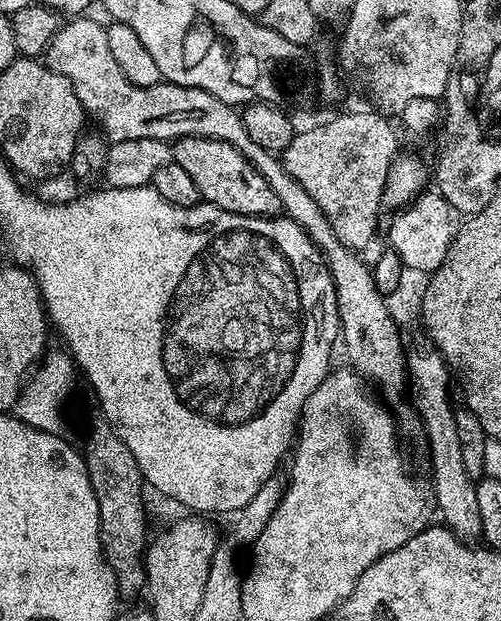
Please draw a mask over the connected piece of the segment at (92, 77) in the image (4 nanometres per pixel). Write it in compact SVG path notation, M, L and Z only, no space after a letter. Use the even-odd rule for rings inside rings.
M69 18L50 41L42 59L50 69L54 69L54 73L62 73L62 77L74 85L74 93L78 93L78 101L85 112L100 122L99 130L105 140L113 144L139 139L175 141L186 137L210 137L237 147L254 165L257 173L266 177L266 185L274 189L281 212L293 219L320 250L320 256L332 274L338 332L344 338L344 351L352 362L349 363L351 370L364 376L389 404L398 402L409 382L408 362L404 356L406 339L400 336L400 327L384 304L387 303L385 296L380 295L375 287L373 268L368 263L364 264L357 252L338 241L328 218L322 209L318 209L318 203L310 197L310 193L306 193L306 189L302 189L302 185L298 185L298 181L294 181L294 177L290 177L290 173L286 173L283 162L273 152L250 141L244 116L233 104L218 101L218 97L202 89L183 87L177 83L164 81L158 89L149 89L126 81L126 73L118 69L118 61L114 61L114 56L110 54L105 24L88 18Z

